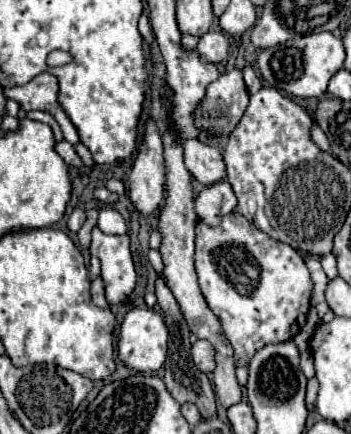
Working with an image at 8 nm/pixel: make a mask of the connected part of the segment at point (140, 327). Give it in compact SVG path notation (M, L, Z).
M131 309L127 311L127 315L123 317L123 323L119 327L119 343L117 343L117 351L119 351L119 359L135 371L157 371L163 367L165 357L167 357L167 339L169 339L169 331L165 327L163 317L153 311L153 309Z

